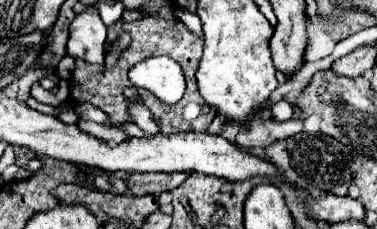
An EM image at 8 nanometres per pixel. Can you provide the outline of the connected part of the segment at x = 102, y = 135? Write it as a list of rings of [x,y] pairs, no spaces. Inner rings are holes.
[[[79,118],[76,125],[81,131],[89,133],[99,139],[103,139],[103,141],[107,141],[109,145],[118,145],[130,138],[126,132],[115,126],[107,126],[83,118]]]

